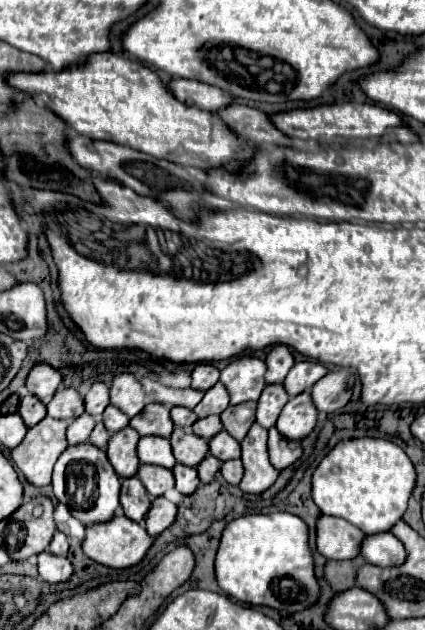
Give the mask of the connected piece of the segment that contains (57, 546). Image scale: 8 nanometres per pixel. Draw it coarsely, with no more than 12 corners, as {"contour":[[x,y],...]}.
{"contour":[[56,532],[50,548],[52,554],[64,556],[68,552],[66,534]]}

